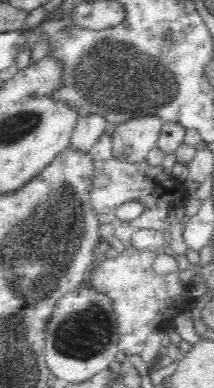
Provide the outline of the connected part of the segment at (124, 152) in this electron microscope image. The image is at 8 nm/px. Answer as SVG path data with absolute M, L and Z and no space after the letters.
M141 114L116 125L112 133L114 157L123 161L144 160L156 147L163 124L158 114Z

